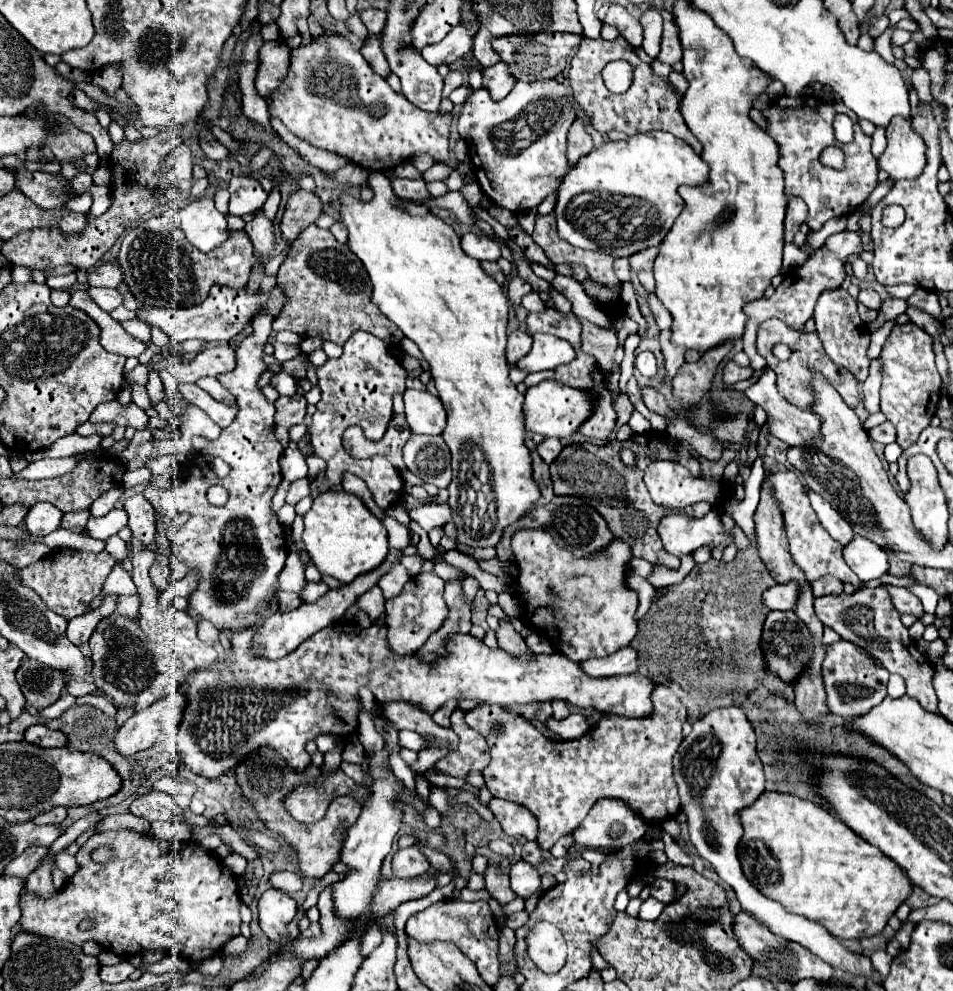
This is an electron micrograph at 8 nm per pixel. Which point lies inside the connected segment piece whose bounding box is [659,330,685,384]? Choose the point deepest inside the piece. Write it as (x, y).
(673, 356)

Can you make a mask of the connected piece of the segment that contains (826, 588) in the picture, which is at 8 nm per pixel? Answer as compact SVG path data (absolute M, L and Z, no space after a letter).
M819 578L815 582L811 582L813 594L815 596L827 596L827 594L841 594L843 592L843 582L835 580L835 578Z

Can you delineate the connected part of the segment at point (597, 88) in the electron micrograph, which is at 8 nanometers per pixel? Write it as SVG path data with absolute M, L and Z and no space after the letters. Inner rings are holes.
M583 36L577 54L571 58L569 84L573 90L573 100L581 106L581 110L591 120L591 124L597 132L607 134L611 130L619 130L619 132L625 132L627 136L635 136L641 132L663 130L663 132L671 132L673 136L685 140L697 154L701 154L699 140L691 134L691 130L687 128L687 124L679 112L681 94L673 88L673 84L667 78L659 78L657 74L653 74L651 64L639 60L637 54L633 52L633 46L627 40L623 40L621 36L617 40L611 40L611 42L601 40L601 38L591 40L591 38ZM619 58L629 60L635 68L633 84L625 94L609 92L603 84L603 78L601 78L601 70L605 68L605 64L611 60L619 60Z

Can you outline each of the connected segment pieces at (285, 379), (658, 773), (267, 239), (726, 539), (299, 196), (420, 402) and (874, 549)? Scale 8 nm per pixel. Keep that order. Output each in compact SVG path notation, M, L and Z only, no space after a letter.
M283 370L275 374L275 378L271 380L271 384L279 390L281 396L293 396L293 394L297 392L297 384L295 384L295 380L293 380L287 372L283 372Z
M657 686L653 692L653 714L645 718L623 718L615 714L605 714L601 722L591 728L585 736L569 742L553 742L545 738L535 726L531 726L525 718L505 712L501 706L479 704L477 708L465 714L465 720L471 728L485 736L491 752L491 762L483 770L485 784L495 798L509 800L525 806L539 822L537 844L543 850L551 850L551 846L571 834L587 816L589 808L599 798L621 798L629 804L649 826L663 824L665 820L677 816L679 812L679 794L673 780L671 760L683 740L681 724L687 720L687 710L679 702L679 698L665 686Z
M259 210L257 216L253 218L253 222L249 222L245 226L247 236L251 238L253 246L255 246L255 256L261 262L263 256L273 254L273 246L275 246L275 236L273 236L273 222L269 222L263 212Z
M711 510L705 518L687 518L683 514L665 516L659 524L659 534L665 550L675 556L691 554L701 546L717 548L729 546L731 542L737 546L737 552L749 548L749 540L741 528L733 526L731 530L725 530L721 516L715 510Z
M293 190L287 200L285 214L281 218L281 238L295 240L315 218L321 214L321 200L309 190Z
M405 390L405 414L415 434L443 434L445 410L437 396L427 390Z
M855 536L853 542L843 548L843 558L863 582L877 580L889 570L887 552L863 536Z

